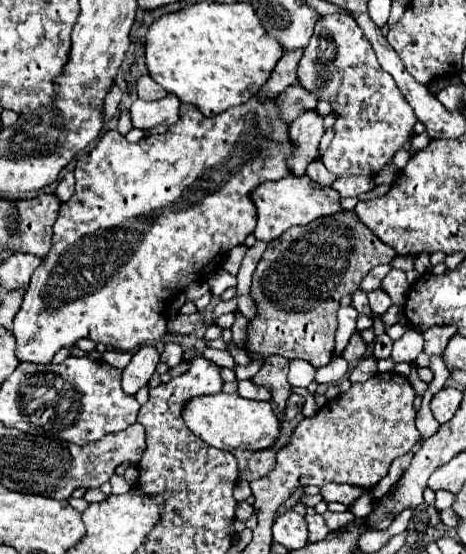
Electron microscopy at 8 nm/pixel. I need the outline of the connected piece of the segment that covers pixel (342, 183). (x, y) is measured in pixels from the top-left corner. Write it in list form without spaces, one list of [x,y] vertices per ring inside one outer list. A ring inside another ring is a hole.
[[[337,178],[331,184],[331,188],[337,190],[341,198],[347,198],[347,196],[359,196],[363,192],[371,192],[375,188],[375,182],[373,178]]]

